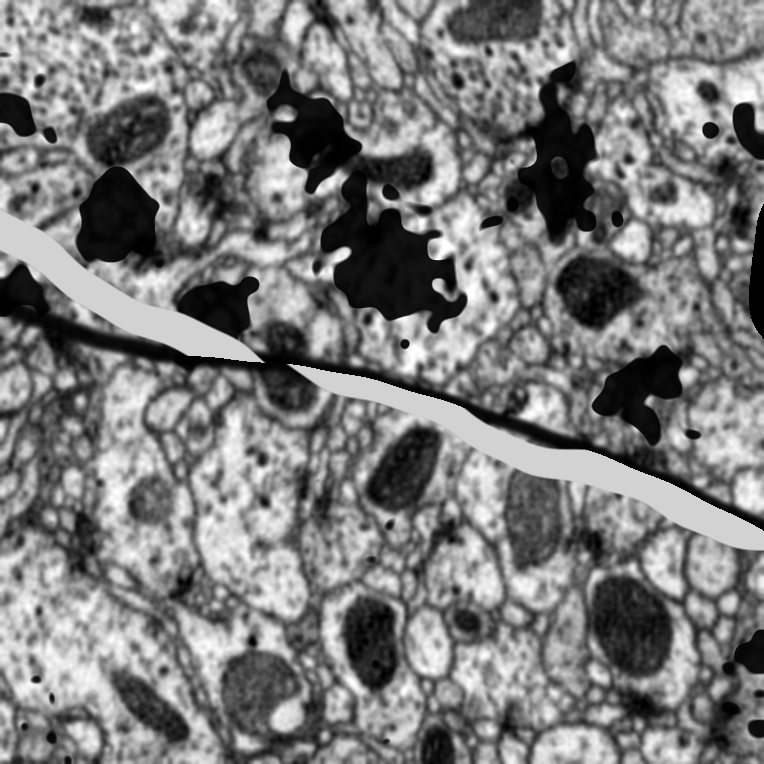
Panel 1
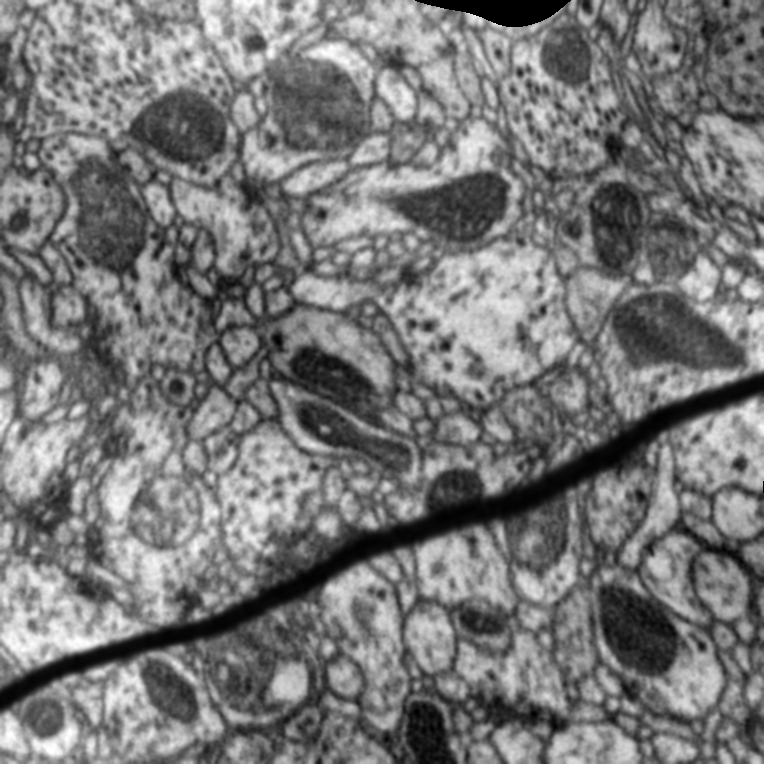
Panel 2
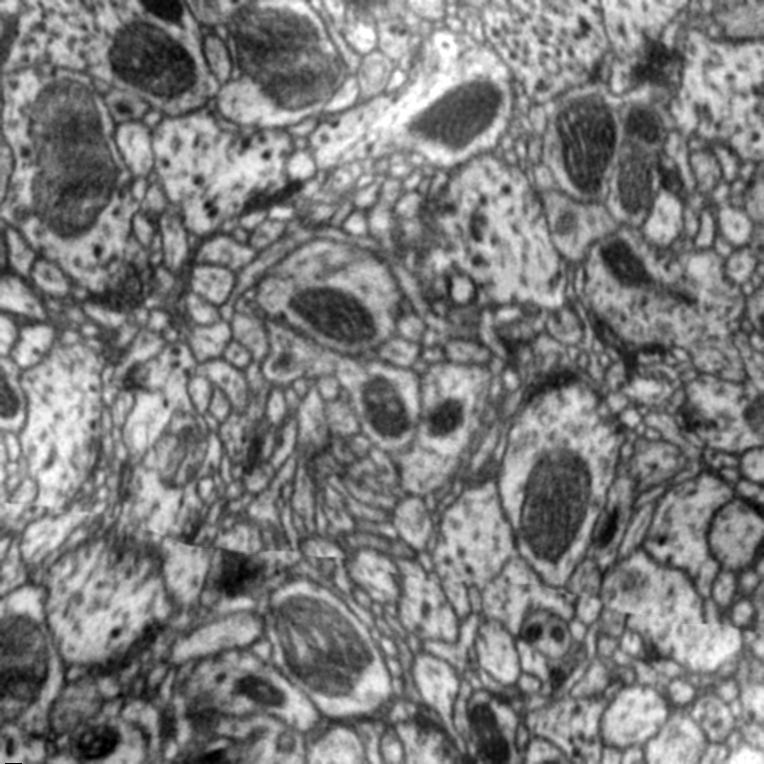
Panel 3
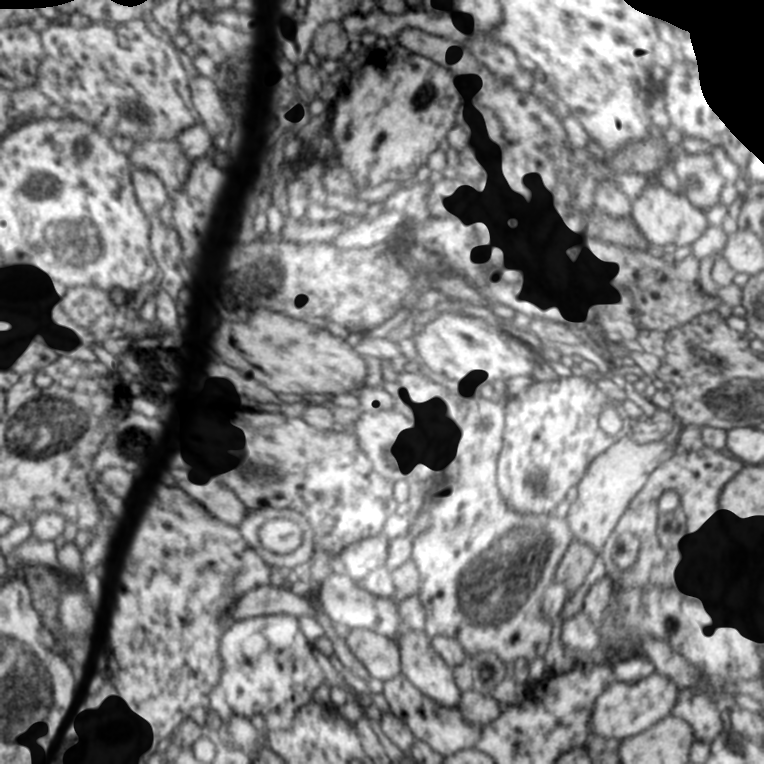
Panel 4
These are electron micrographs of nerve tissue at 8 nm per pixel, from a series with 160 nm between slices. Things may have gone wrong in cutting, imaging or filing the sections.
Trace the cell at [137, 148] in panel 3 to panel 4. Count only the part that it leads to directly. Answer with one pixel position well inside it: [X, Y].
[150, 189]

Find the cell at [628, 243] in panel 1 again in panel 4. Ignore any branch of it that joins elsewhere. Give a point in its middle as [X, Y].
[665, 216]

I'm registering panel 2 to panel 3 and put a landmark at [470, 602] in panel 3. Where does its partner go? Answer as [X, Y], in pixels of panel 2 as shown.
[406, 585]

